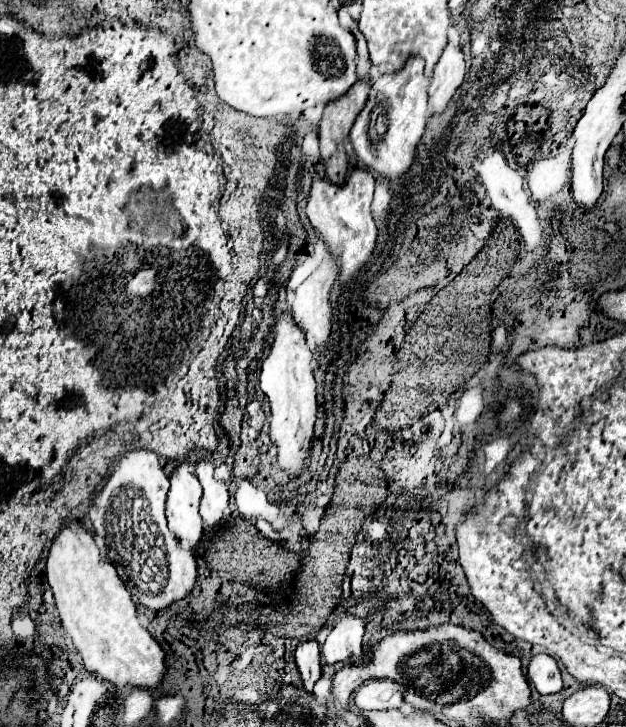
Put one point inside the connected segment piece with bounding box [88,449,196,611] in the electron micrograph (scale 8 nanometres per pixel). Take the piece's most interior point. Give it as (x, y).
(128, 513)

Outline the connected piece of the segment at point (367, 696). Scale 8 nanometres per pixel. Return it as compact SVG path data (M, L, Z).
M378 679L378 681L368 681L360 685L352 701L360 711L384 711L384 709L398 709L402 703L402 693L404 689L390 681L390 679Z

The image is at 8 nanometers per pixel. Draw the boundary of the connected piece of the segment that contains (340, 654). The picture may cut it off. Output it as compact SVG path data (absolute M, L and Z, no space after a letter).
M346 613L340 623L330 631L322 645L322 655L326 663L356 663L362 659L362 635L364 621L352 613Z

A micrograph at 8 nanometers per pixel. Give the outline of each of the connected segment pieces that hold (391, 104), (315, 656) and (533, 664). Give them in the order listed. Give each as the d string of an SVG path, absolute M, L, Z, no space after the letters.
M412 57L404 67L392 75L380 75L368 95L368 103L362 107L356 123L352 125L350 139L360 163L382 177L396 179L408 171L414 161L416 145L426 127L426 99L428 77L424 75L424 59Z
M316 639L304 641L296 647L296 665L300 669L300 677L306 691L312 691L314 683L320 679L320 645Z
M534 655L528 665L528 679L532 681L534 689L540 695L558 693L562 689L562 677L560 669L556 665L556 659L550 655Z

